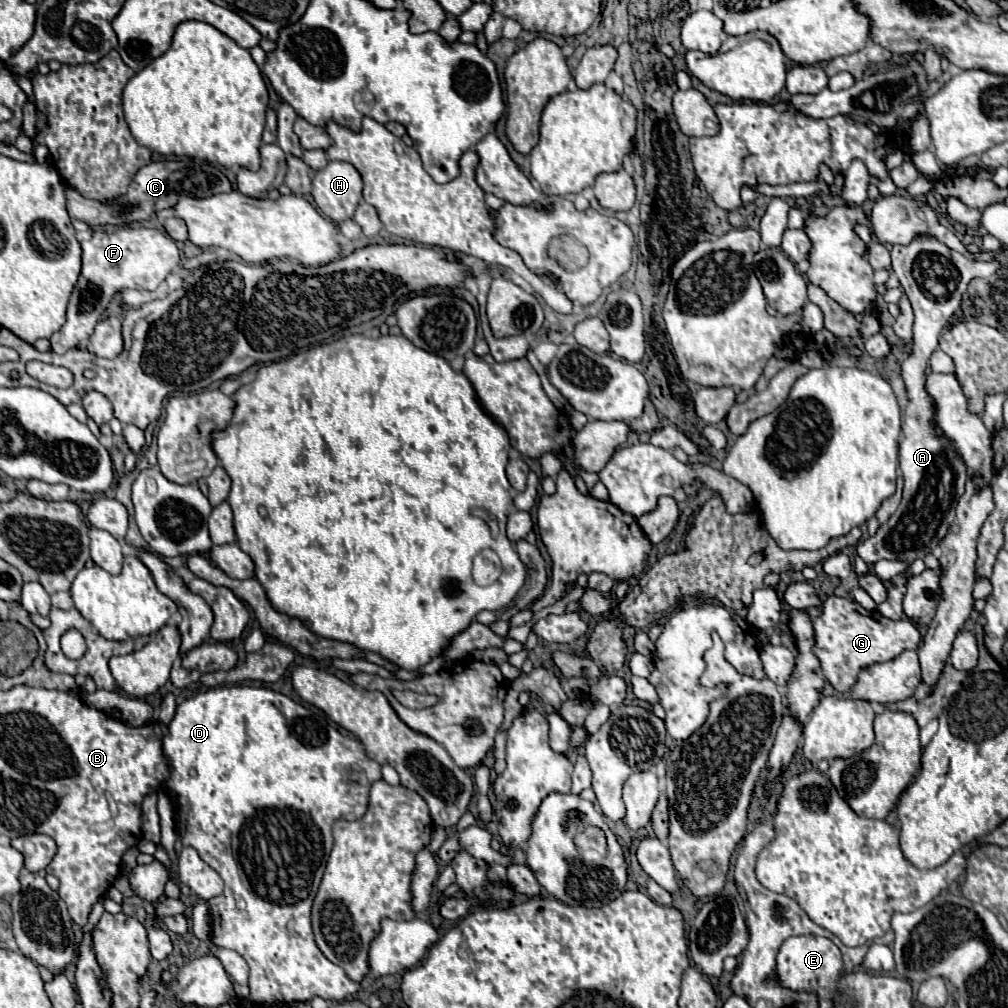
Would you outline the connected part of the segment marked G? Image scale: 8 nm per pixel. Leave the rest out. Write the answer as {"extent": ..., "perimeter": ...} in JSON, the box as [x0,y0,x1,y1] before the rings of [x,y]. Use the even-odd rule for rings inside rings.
{"extent":[813,597,920,695],"perimeter":[[[828,597],[823,603],[821,615],[813,621],[814,650],[821,664],[822,677],[842,695],[848,695],[858,681],[858,673],[880,661],[890,661],[906,649],[916,649],[920,633],[906,617],[890,621],[878,611],[868,611],[852,599]]]}

